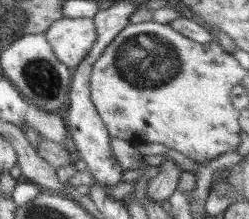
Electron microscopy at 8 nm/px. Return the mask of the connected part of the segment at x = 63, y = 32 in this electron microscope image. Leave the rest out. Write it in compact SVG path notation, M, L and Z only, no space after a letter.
M63 17L44 31L54 55L74 69L88 55L97 38L95 23L87 17Z

